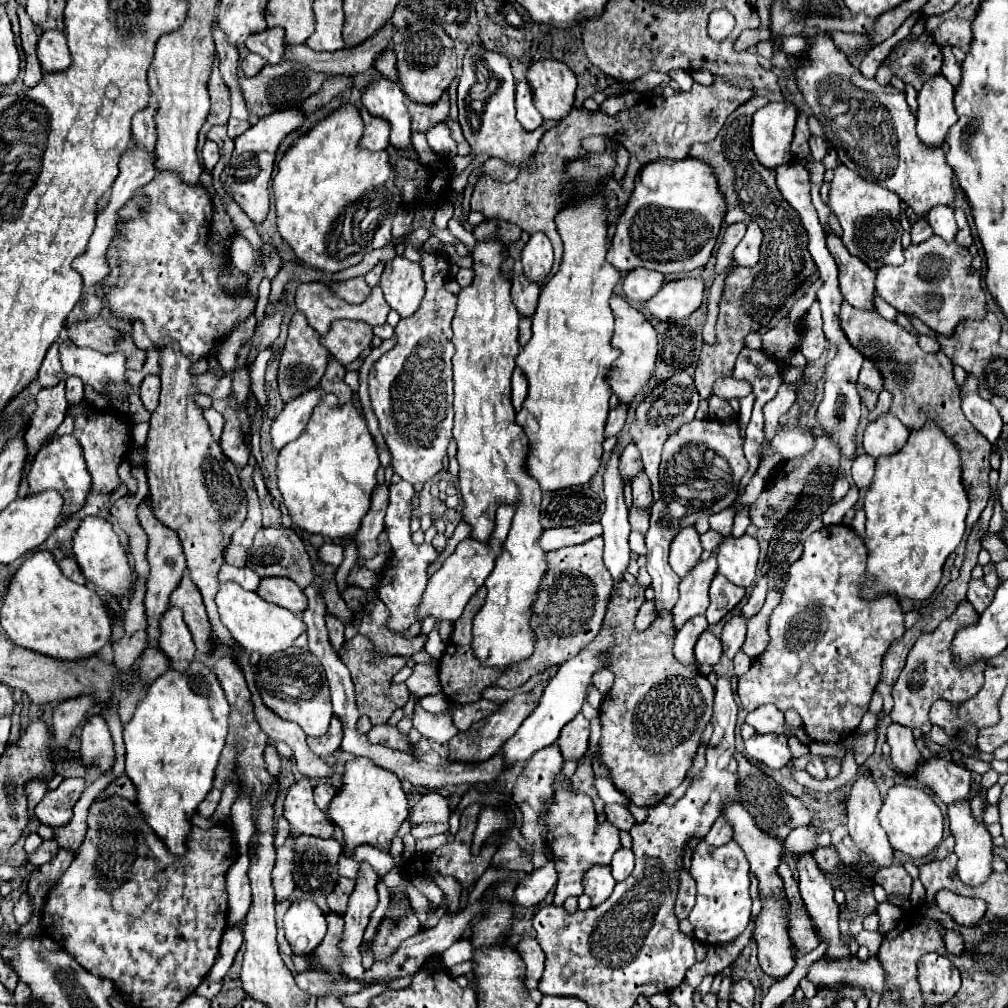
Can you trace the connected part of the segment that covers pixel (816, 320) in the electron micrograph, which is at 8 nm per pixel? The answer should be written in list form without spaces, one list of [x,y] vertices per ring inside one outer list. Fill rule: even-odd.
[[[818,302],[812,304],[808,314],[800,322],[800,352],[806,356],[806,360],[812,364],[816,362],[822,352],[826,350],[826,336],[822,332],[822,316],[820,316],[820,306]]]

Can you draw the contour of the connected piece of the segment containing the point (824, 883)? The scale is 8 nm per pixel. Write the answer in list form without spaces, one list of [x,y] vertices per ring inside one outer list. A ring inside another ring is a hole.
[[[800,854],[796,868],[798,868],[798,878],[800,878],[798,882],[800,896],[806,904],[806,910],[812,916],[820,938],[828,942],[826,954],[830,958],[850,956],[850,950],[844,948],[844,944],[840,942],[840,930],[838,930],[840,906],[836,904],[832,896],[830,880],[826,880],[824,872],[816,866],[812,854]]]

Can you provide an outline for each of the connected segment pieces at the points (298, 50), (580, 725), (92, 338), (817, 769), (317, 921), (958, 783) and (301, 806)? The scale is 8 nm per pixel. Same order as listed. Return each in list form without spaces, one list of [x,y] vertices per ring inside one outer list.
[[[384,26],[366,42],[354,48],[342,48],[338,52],[314,52],[308,46],[286,46],[286,58],[308,64],[316,72],[330,72],[330,74],[358,74],[366,72],[376,56],[388,48],[394,48],[392,34],[394,26]]]
[[[576,714],[576,718],[572,718],[568,726],[564,726],[558,738],[564,760],[580,762],[588,752],[588,738],[590,738],[590,722],[582,714]]]
[[[92,318],[84,322],[76,322],[68,326],[68,336],[76,346],[92,348],[102,354],[112,354],[116,350],[128,356],[128,368],[140,370],[146,360],[146,352],[140,350],[132,338],[122,338],[118,330],[114,330],[106,318]]]
[[[812,756],[810,764],[806,766],[806,770],[816,778],[816,780],[824,780],[826,778],[826,768],[824,768],[824,762],[820,756]]]
[[[312,900],[292,902],[284,914],[286,940],[290,942],[294,954],[308,956],[322,942],[326,934],[326,916]]]
[[[946,758],[926,760],[918,766],[914,776],[918,782],[930,786],[944,804],[968,798],[970,772],[964,766],[954,764],[952,760]]]
[[[302,778],[288,790],[284,800],[284,818],[298,834],[310,834],[318,838],[334,836],[334,822],[314,804],[312,784],[308,778]]]

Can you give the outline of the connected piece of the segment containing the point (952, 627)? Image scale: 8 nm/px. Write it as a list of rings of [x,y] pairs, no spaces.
[[[964,600],[956,608],[956,612],[948,620],[944,620],[944,624],[940,624],[934,632],[922,634],[916,640],[916,644],[912,646],[908,654],[906,666],[900,672],[900,678],[892,690],[892,696],[894,696],[894,708],[890,712],[892,722],[898,722],[908,728],[920,728],[924,734],[928,734],[932,728],[928,720],[928,710],[936,700],[942,698],[942,700],[950,700],[952,704],[962,704],[980,690],[980,686],[984,684],[984,664],[976,664],[972,668],[958,668],[958,666],[952,666],[954,662],[950,658],[952,636],[956,634],[960,626],[972,624],[976,622],[976,618],[978,618],[976,610],[972,608],[968,600]]]

